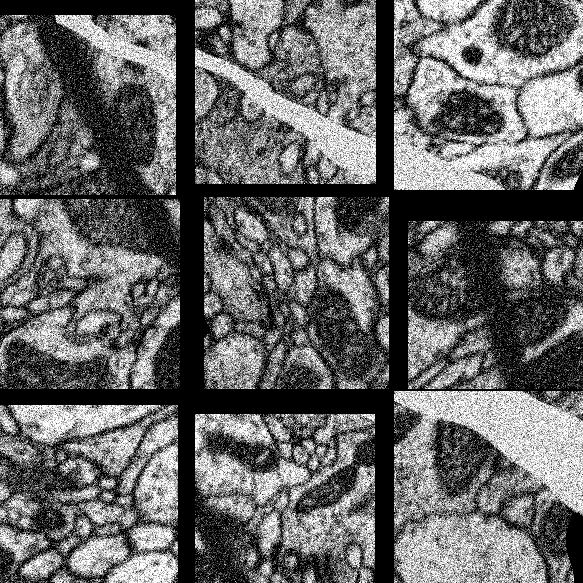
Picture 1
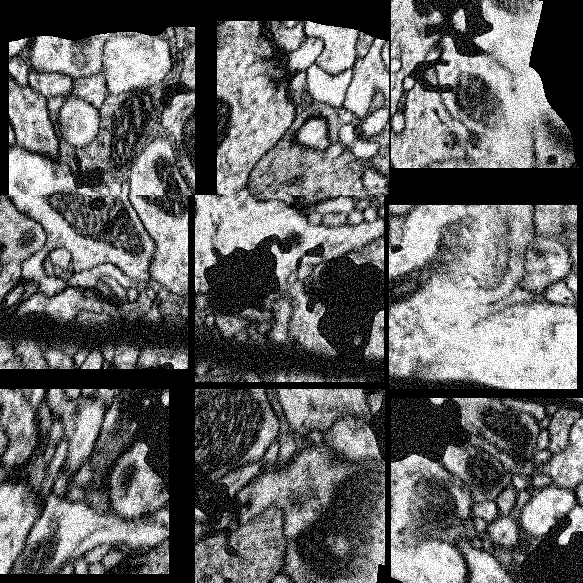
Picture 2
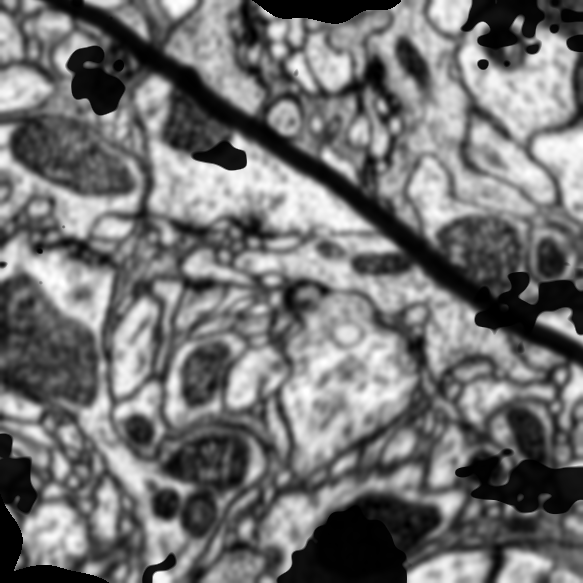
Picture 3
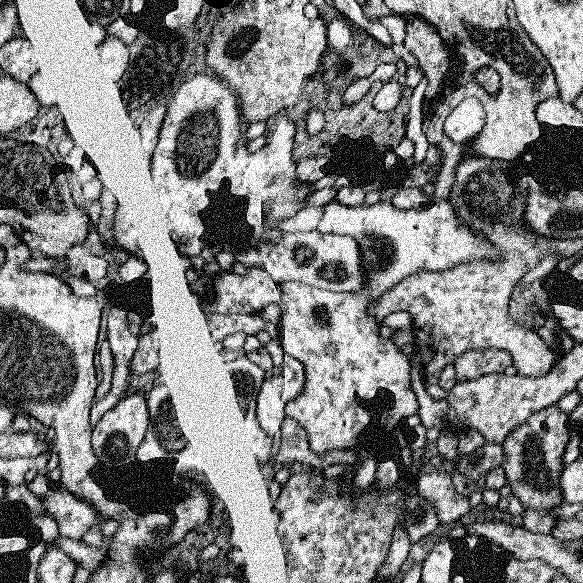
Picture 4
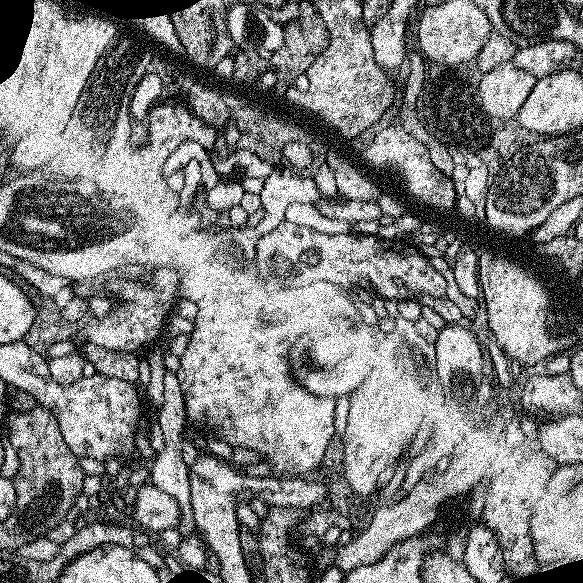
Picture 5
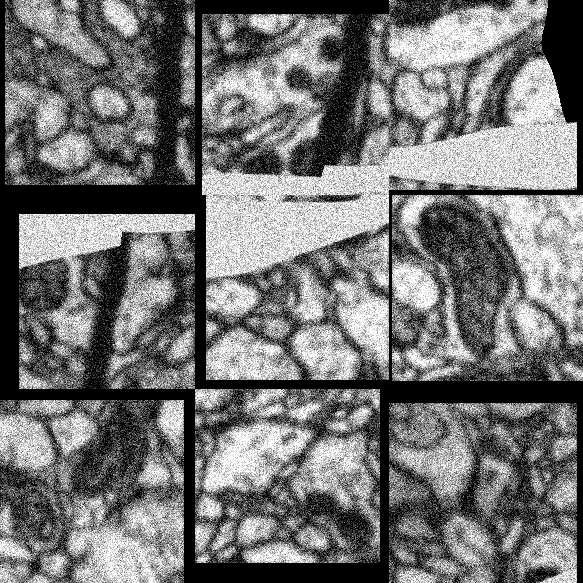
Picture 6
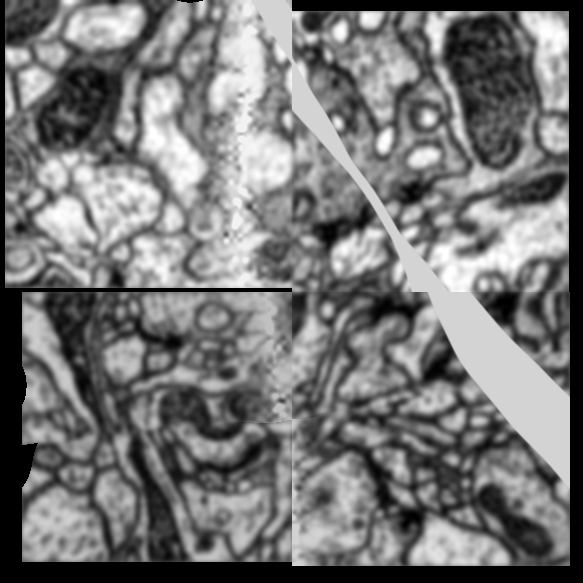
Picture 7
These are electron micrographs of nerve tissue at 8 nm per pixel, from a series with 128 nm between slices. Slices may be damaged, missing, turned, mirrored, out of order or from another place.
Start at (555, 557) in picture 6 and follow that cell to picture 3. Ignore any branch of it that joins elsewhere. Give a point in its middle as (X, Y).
(139, 421)

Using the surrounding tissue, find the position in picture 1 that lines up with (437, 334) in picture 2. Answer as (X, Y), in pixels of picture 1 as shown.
(401, 528)

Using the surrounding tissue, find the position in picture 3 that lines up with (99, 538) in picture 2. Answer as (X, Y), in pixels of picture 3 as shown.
(151, 553)

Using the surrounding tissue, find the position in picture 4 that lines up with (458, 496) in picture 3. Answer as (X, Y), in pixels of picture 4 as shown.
(462, 490)

